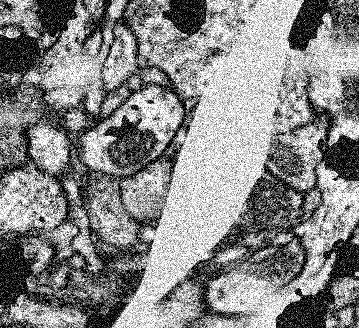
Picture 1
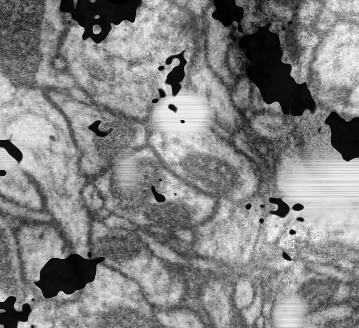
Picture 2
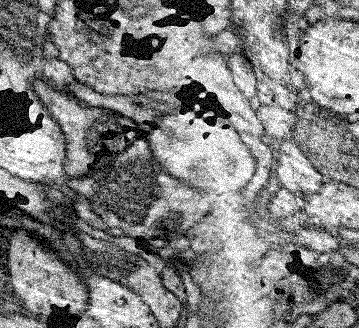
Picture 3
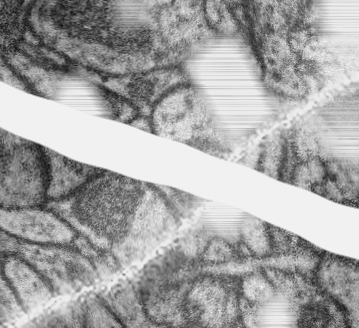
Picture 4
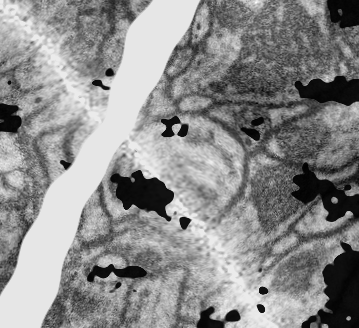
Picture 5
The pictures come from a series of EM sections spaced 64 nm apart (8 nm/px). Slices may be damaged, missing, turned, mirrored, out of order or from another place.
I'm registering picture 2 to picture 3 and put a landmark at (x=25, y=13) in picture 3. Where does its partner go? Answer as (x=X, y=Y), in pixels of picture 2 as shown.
(x=28, y=41)

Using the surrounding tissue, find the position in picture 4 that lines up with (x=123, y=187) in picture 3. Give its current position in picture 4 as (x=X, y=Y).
(x=112, y=203)

